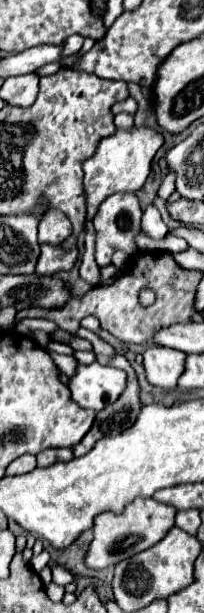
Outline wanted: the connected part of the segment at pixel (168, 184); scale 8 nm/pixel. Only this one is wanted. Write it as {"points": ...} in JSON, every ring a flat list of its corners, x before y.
{"points":[[169,172,166,176,164,176,161,185,157,191,157,195,162,199,168,199,172,193,175,192,175,180,176,175,174,172]]}

